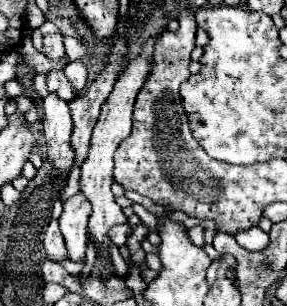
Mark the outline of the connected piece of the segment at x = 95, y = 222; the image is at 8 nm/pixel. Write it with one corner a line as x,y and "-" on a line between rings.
150,38
146,42
146,46
142,48
140,56
136,60
130,62
130,66
126,68
126,72
116,80
114,90
110,92
108,100
102,104
102,112
98,118
98,124
92,132
92,140
90,140
90,152
88,158
84,160
82,174
80,174
80,192
86,196
86,200
92,204
92,214
90,214
90,224
88,224
88,234
90,234
90,242
96,250
96,254
102,258
104,266
100,268
100,278
108,280
110,278
110,228
116,224
124,224
128,218
124,216
122,208
116,204
114,194
110,192
110,186
114,182
112,178
112,168
114,168
114,152
120,146
120,142
124,138
130,136
130,128
132,128
132,108
134,108
134,100
136,100
136,92
142,88
146,76
148,76
148,60
152,58
152,42
156,38

